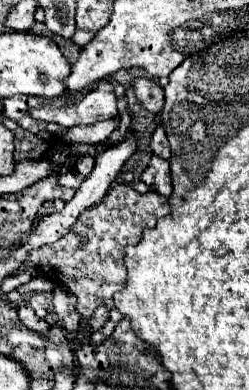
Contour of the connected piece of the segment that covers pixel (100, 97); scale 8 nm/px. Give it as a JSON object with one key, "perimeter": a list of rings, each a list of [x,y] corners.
{"perimeter":[[[108,80],[98,82],[94,90],[88,90],[74,102],[74,98],[54,98],[42,100],[40,108],[30,108],[30,116],[42,122],[54,122],[64,128],[76,124],[94,124],[100,120],[114,118],[116,110],[116,94]]]}

